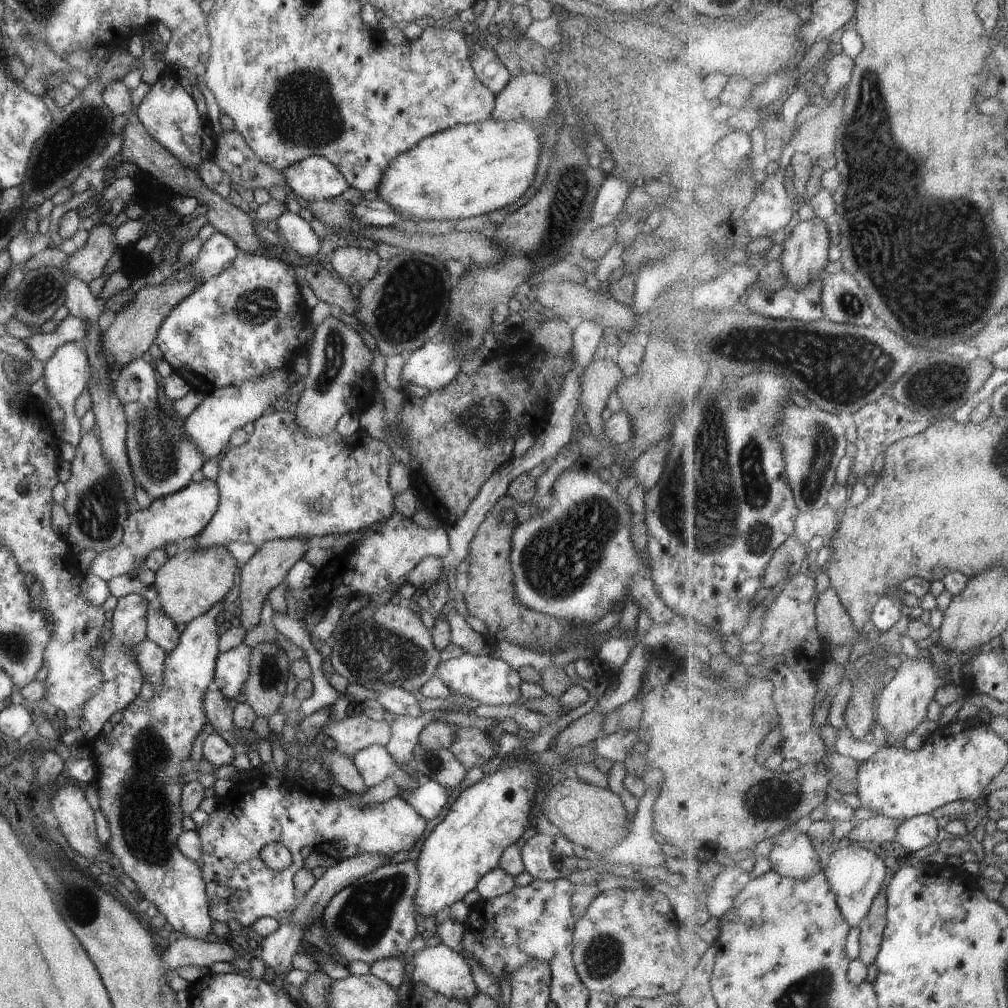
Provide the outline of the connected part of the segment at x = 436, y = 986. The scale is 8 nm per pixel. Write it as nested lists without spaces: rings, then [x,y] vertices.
[[[440,942],[436,946],[425,947],[420,951],[415,951],[413,955],[413,970],[408,976],[411,976],[415,984],[423,983],[436,993],[441,993],[444,997],[465,1001],[466,1003],[477,992],[476,984],[472,979],[465,958],[445,944]]]

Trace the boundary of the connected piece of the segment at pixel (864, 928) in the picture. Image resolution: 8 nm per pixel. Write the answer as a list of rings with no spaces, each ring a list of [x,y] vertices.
[[[887,886],[878,894],[870,913],[858,927],[860,928],[860,957],[869,965],[876,962],[882,949],[883,937],[888,927]]]

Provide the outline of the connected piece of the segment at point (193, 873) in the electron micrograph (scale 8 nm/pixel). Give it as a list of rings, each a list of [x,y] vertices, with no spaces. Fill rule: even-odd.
[[[221,602],[215,603],[207,612],[196,616],[194,619],[191,619],[185,625],[184,629],[180,632],[180,637],[178,642],[175,645],[173,650],[170,650],[163,661],[163,670],[162,670],[162,683],[159,687],[159,690],[153,694],[147,702],[140,700],[138,698],[133,699],[123,710],[122,718],[120,722],[115,724],[108,736],[104,736],[105,744],[109,746],[107,752],[102,752],[98,756],[92,756],[93,764],[95,764],[95,776],[96,778],[96,794],[100,798],[99,810],[102,812],[107,824],[109,824],[109,841],[105,844],[105,849],[109,850],[110,854],[113,855],[113,858],[117,858],[118,863],[120,864],[121,872],[127,874],[129,878],[134,882],[138,894],[143,897],[145,902],[150,901],[155,905],[156,910],[165,917],[166,922],[172,926],[174,932],[181,932],[185,934],[186,937],[191,937],[192,939],[199,939],[200,941],[205,941],[213,939],[211,933],[211,923],[208,913],[208,900],[206,899],[206,894],[204,891],[204,880],[201,876],[201,871],[199,867],[191,860],[188,859],[184,854],[181,854],[181,851],[176,845],[176,840],[179,835],[182,834],[183,830],[181,829],[181,819],[184,817],[184,814],[181,812],[181,807],[179,806],[181,788],[183,785],[177,782],[178,776],[183,774],[185,770],[189,769],[187,765],[187,757],[191,748],[191,743],[193,739],[198,734],[198,732],[203,728],[204,725],[207,725],[206,718],[204,715],[202,698],[204,697],[205,691],[208,688],[212,687],[213,678],[214,678],[214,662],[219,654],[218,650],[218,635],[217,632],[219,615],[224,611],[224,609],[229,608],[228,605]]]

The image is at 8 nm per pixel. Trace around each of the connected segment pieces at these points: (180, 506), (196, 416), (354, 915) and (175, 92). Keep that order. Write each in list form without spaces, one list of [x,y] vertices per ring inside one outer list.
[[[203,479],[199,483],[191,481],[174,493],[154,498],[147,508],[136,508],[128,513],[122,527],[122,539],[113,548],[96,553],[84,574],[91,574],[105,582],[123,573],[133,575],[142,570],[142,562],[152,550],[164,550],[165,544],[169,542],[177,544],[201,532],[215,514],[217,505],[218,488],[209,479]]]
[[[277,369],[269,375],[260,375],[256,379],[247,379],[236,387],[221,387],[204,395],[202,401],[184,418],[182,433],[199,447],[205,460],[221,456],[229,447],[230,434],[246,422],[259,418],[264,410],[273,405],[286,390],[289,370]]]
[[[407,859],[400,863],[385,863],[384,865],[377,867],[375,870],[372,870],[370,873],[367,873],[366,875],[359,877],[357,880],[354,880],[353,882],[351,882],[351,884],[348,884],[341,890],[338,890],[329,899],[327,906],[322,910],[321,924],[323,925],[323,928],[326,930],[326,939],[328,940],[328,945],[332,948],[332,952],[333,948],[335,948],[335,954],[337,954],[337,956],[341,958],[341,960],[345,960],[345,962],[351,962],[352,960],[361,960],[367,964],[370,964],[370,962],[385,957],[396,956],[403,958],[402,954],[405,954],[409,942],[413,938],[413,935],[416,934],[414,919],[414,915],[416,914],[416,908],[412,903],[412,898],[415,894],[415,891],[417,890],[416,886],[418,883],[418,870],[416,869],[415,862],[416,860],[412,861]]]
[[[164,71],[149,87],[136,109],[137,118],[145,127],[147,134],[170,152],[184,167],[193,169],[198,174],[199,163],[211,158],[215,150],[217,135],[213,133],[207,117],[199,116],[191,96],[179,85],[177,78]]]

